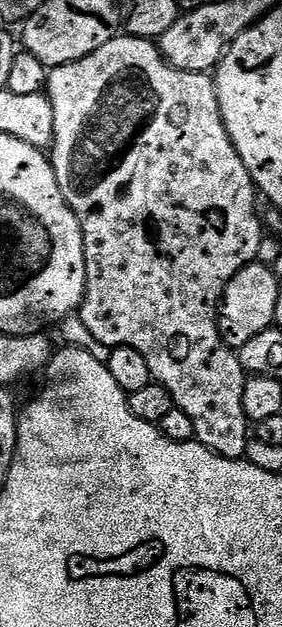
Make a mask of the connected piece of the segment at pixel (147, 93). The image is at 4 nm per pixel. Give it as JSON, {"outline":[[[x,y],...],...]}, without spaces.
{"outline":[[[120,36],[109,40],[109,44],[101,44],[97,52],[89,52],[89,56],[81,60],[54,67],[47,75],[45,93],[53,104],[55,133],[55,139],[49,147],[49,161],[57,176],[57,184],[77,216],[83,233],[87,283],[77,315],[101,344],[112,348],[132,346],[137,348],[137,352],[144,354],[152,379],[165,387],[173,396],[177,409],[186,412],[193,420],[199,443],[226,458],[243,458],[249,443],[249,419],[245,412],[245,384],[248,375],[239,363],[238,353],[223,345],[223,335],[219,332],[219,315],[229,280],[233,280],[233,276],[237,276],[241,268],[256,261],[265,229],[259,219],[261,198],[255,181],[249,176],[249,168],[245,168],[223,123],[214,77],[207,72],[198,74],[170,66],[163,57],[162,50],[150,38]]]}

